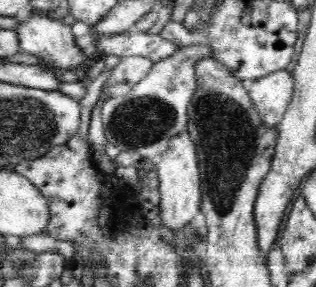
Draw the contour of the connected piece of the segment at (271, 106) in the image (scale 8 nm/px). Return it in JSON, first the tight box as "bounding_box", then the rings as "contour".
{"bounding_box":[247,70,294,127],"contour":[[[286,70],[256,79],[247,91],[264,125],[275,127],[287,112],[294,93],[294,78]]]}

